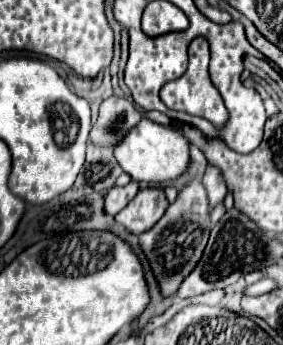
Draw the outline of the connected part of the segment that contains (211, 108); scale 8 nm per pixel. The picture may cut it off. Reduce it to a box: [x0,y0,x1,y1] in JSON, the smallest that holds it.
[161,37,227,121]

